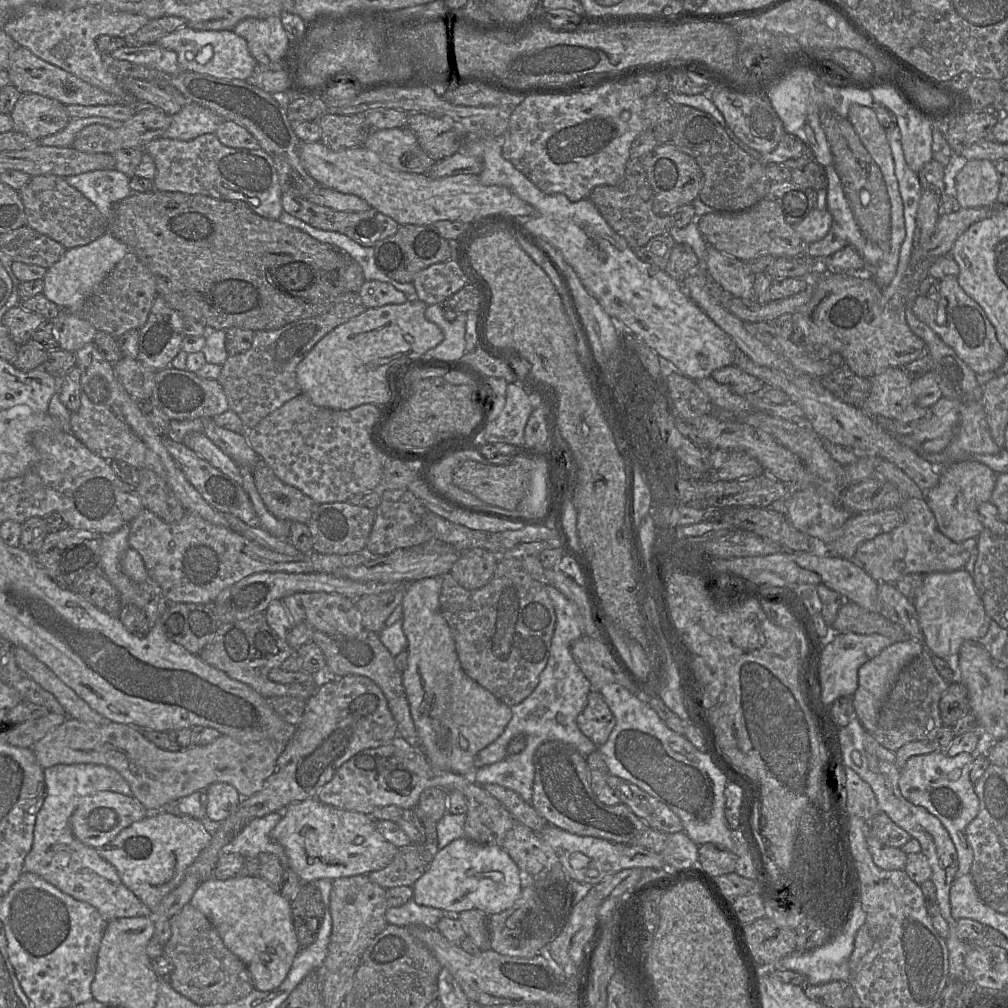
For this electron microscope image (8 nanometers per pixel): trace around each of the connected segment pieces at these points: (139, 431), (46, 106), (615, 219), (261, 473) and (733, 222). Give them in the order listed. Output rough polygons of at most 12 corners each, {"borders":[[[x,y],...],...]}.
{"borders":[[[95,344],[75,352],[70,432],[91,452],[149,469],[188,512],[228,528]],[[22,93],[13,130],[33,140],[64,129],[64,104]],[[641,159],[622,183],[601,185],[588,199],[632,250],[669,233],[671,216],[652,210]],[[262,460],[253,468],[272,515],[308,523],[319,504],[282,482]],[[767,199],[715,210],[697,225],[708,245],[744,262],[805,253]]]}

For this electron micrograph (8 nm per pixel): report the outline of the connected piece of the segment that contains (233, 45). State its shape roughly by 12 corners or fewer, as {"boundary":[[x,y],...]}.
{"boundary":[[187,25],[156,42],[183,70],[247,80],[257,64],[233,30]]}

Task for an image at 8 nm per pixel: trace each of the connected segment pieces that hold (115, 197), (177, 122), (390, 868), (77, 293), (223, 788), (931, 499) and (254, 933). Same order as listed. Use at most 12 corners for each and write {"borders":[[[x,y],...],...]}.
{"borders":[[[116,168],[64,179],[107,221],[112,206],[131,193]],[[187,102],[162,137],[189,141],[224,120]],[[417,844],[398,848],[388,866],[368,876],[388,890],[413,887],[428,866]],[[109,232],[66,249],[42,293],[78,311],[127,251]],[[232,785],[208,786],[206,816],[229,817],[243,799]],[[971,459],[939,470],[925,493],[939,531],[954,542],[984,529],[996,473]],[[262,877],[209,878],[190,903],[280,986],[300,950],[290,900]]]}

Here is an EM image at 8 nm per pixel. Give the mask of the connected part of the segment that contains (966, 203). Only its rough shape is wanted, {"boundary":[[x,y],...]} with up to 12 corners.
{"boundary":[[967,160],[955,177],[961,208],[997,204],[993,161]]}

